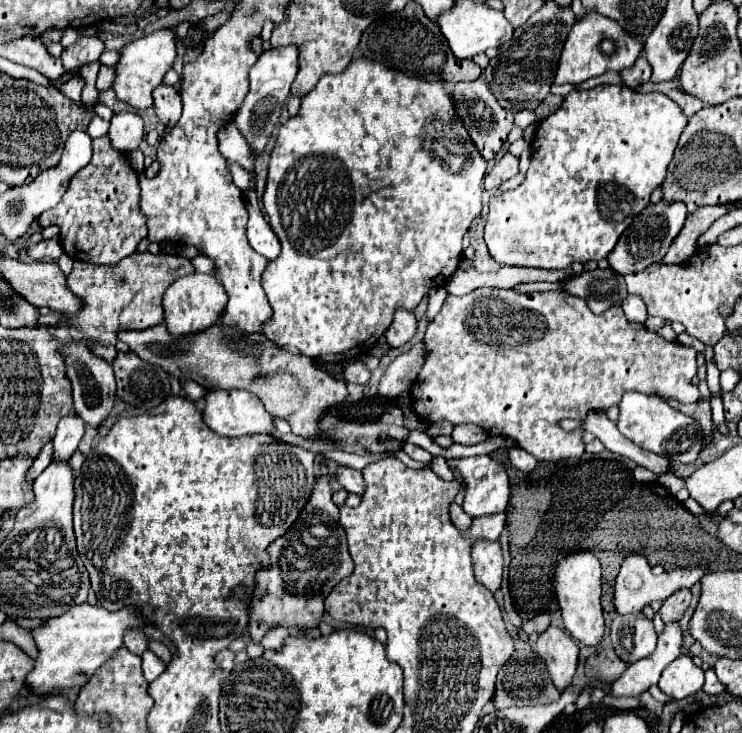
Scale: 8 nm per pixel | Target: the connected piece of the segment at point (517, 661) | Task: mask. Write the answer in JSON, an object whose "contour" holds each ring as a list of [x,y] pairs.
{"contour":[[[517,649],[509,661],[501,667],[497,673],[497,683],[495,683],[495,695],[493,695],[493,705],[495,709],[507,709],[507,707],[525,707],[525,705],[545,705],[557,701],[561,691],[553,685],[545,661],[531,649]]]}

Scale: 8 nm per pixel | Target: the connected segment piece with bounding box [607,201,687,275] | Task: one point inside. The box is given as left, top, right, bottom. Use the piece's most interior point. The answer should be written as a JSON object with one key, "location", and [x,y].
{"location":[645,241]}

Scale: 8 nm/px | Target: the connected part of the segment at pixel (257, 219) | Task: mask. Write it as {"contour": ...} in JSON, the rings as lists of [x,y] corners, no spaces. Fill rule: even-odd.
{"contour":[[[253,189],[245,191],[245,199],[247,199],[247,211],[249,211],[249,223],[247,223],[249,243],[257,253],[261,253],[263,257],[267,257],[271,261],[281,253],[277,235],[273,233],[271,225],[265,221],[263,213],[257,205],[257,197],[255,197]]]}

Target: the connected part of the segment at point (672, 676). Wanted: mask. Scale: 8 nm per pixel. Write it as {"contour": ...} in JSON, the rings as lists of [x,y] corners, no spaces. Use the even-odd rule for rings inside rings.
{"contour":[[[681,655],[677,657],[677,661],[667,665],[659,679],[659,687],[673,701],[681,701],[697,693],[703,687],[703,681],[705,681],[703,669],[697,667],[687,655]]]}

